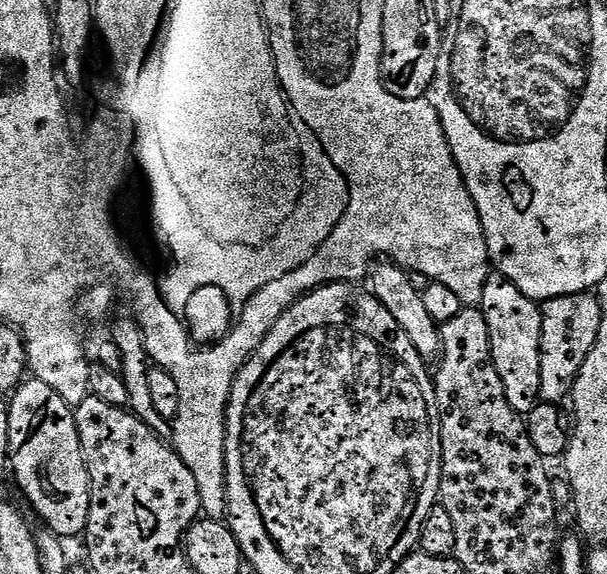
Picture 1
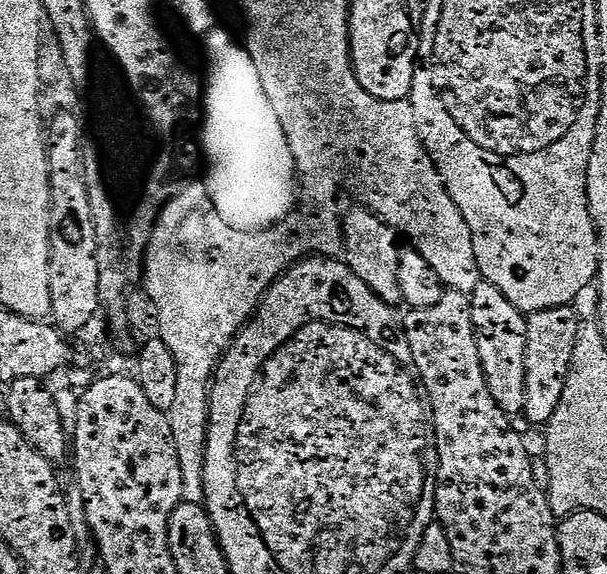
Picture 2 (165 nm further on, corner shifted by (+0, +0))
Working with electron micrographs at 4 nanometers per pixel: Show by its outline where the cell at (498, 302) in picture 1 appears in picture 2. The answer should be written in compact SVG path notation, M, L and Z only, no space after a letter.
M481 282L470 294L473 326L476 328L478 354L497 404L509 414L524 410L524 359L528 349L528 321L498 290L498 286Z

